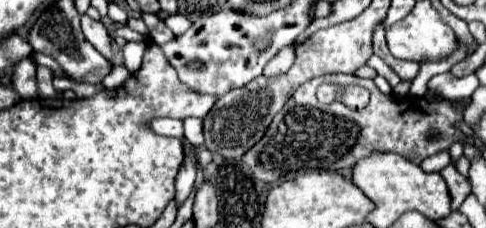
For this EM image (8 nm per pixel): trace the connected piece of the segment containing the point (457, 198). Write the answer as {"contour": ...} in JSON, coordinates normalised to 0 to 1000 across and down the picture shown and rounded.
{"contour":[[[922,719],[905,754],[905,772],[918,789],[918,816],[922,816],[922,842],[930,868],[930,921],[938,921],[951,895],[951,877],[967,851],[967,798],[951,763],[942,763],[942,746],[930,719]]]}

